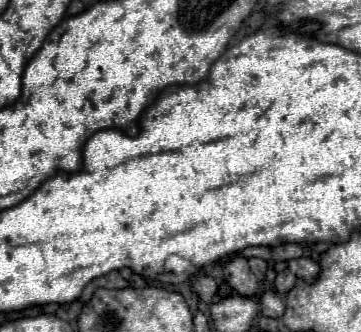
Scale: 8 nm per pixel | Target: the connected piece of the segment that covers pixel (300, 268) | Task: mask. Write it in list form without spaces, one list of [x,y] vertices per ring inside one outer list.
[[[299,257],[299,259],[291,259],[287,261],[287,267],[293,275],[297,277],[303,277],[305,281],[315,281],[317,279],[317,273],[319,273],[319,265],[309,259],[309,257]]]

